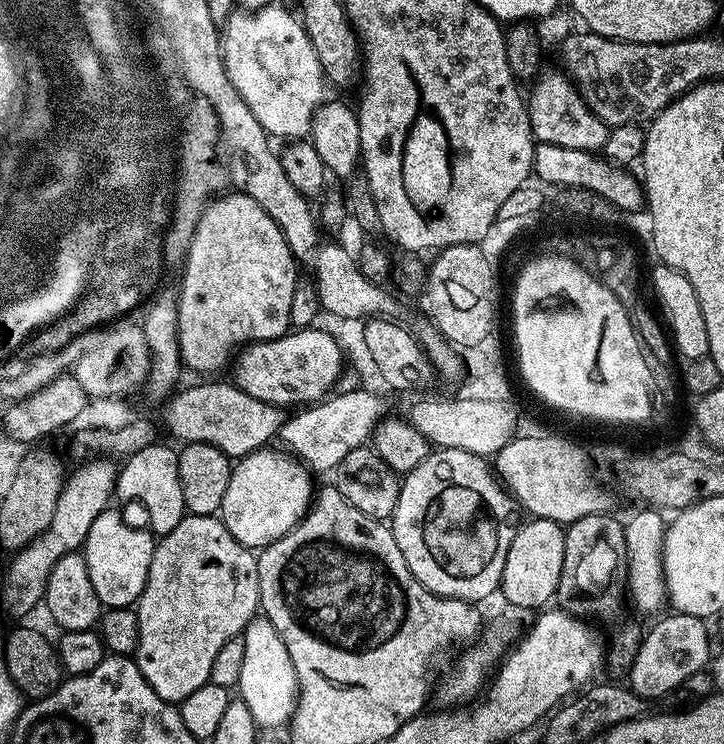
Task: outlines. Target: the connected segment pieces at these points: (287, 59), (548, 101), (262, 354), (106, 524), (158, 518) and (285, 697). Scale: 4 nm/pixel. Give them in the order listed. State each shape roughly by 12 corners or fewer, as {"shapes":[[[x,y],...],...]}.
{"shapes":[[[276,2],[233,11],[224,68],[269,137],[305,139],[326,77]],[[541,71],[526,103],[539,143],[603,149],[610,131],[563,71]],[[289,331],[240,349],[231,379],[250,398],[311,406],[346,352],[328,333]],[[94,518],[82,555],[103,607],[135,605],[153,533]],[[163,442],[127,457],[117,501],[137,500],[157,537],[186,515],[177,449]],[[268,617],[242,633],[237,684],[257,727],[284,727],[299,696],[290,654]]]}

